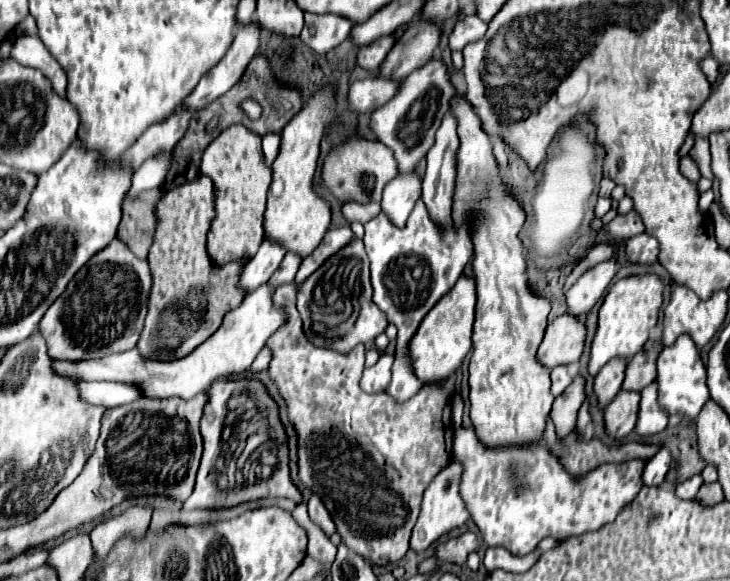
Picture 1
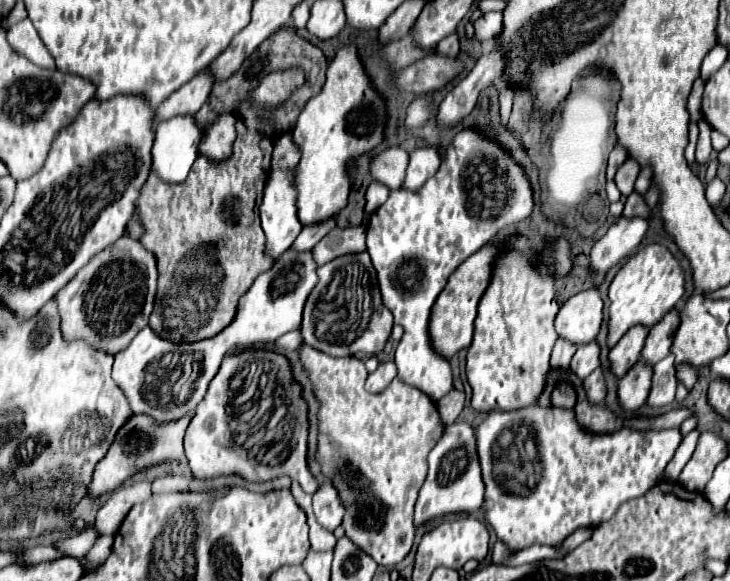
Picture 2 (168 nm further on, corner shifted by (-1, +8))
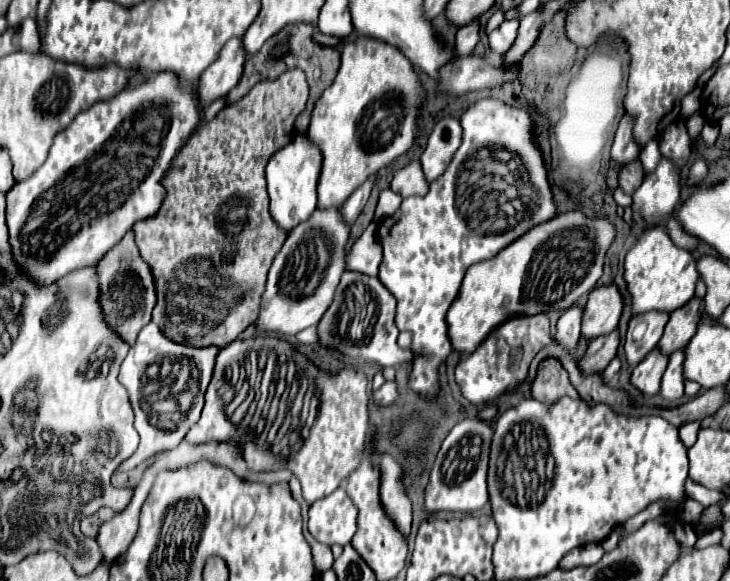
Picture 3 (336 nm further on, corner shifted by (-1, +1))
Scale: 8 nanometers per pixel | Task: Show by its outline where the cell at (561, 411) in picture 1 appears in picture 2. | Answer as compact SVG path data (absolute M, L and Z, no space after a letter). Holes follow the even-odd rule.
M590 342L586 346L580 346L570 362L570 370L580 378L584 380L590 372L594 372L600 362L598 362L598 354L600 354L600 348L596 342Z

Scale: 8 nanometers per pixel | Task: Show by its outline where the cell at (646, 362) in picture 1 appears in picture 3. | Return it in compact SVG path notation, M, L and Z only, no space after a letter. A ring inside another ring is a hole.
M694 297L694 299L690 299L690 303L686 303L686 307L680 307L678 311L670 313L670 321L666 325L666 331L660 339L660 343L658 343L662 353L670 355L678 347L688 345L688 341L694 337L696 327L702 319L700 307L702 307L702 299Z

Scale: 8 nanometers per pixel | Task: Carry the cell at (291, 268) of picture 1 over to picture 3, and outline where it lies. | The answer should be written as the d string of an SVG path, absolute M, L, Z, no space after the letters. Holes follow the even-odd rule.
M378 173L370 175L370 177L358 187L358 191L354 191L354 195L350 195L350 197L346 199L346 203L342 205L342 215L344 215L346 223L352 225L352 223L358 219L358 215L362 213L368 197L370 197L370 191L372 191L376 179L378 179Z

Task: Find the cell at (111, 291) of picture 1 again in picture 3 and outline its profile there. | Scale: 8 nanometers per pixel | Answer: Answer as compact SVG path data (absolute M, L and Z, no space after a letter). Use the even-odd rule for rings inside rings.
M128 231L124 239L100 259L98 277L100 277L100 299L106 313L106 321L110 323L110 327L114 327L114 331L118 331L118 335L128 345L134 345L142 327L150 323L150 315L156 305L154 279L152 279L150 267L146 267L146 263L138 253L134 231ZM120 299L122 299L122 309L120 309Z

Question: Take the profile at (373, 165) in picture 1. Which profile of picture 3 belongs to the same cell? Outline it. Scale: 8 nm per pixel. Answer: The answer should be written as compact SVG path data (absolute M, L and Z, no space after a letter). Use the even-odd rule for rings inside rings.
M412 161L408 163L404 169L400 169L394 175L394 181L390 185L390 189L394 189L398 195L402 197L410 197L410 195L426 195L428 187L426 187L426 177L422 173L420 161Z

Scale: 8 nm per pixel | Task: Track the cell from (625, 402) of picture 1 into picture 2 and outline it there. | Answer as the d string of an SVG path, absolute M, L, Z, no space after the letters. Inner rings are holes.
M640 360L618 382L618 402L626 412L634 412L646 402L646 396L650 392L650 376L652 368Z

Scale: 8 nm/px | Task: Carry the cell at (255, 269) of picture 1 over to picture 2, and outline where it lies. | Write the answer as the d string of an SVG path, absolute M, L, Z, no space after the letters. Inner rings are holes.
M286 132L274 142L270 176L266 180L264 200L260 204L262 230L266 234L266 256L270 256L272 260L278 260L290 248L290 244L296 240L298 232L302 230L302 224L298 224L298 216L294 210L294 186L290 184L294 176L294 164L298 164L298 146L290 142L290 134Z

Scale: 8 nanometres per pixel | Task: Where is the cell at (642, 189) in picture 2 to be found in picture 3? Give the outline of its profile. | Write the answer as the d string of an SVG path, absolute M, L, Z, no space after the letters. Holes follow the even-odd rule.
M648 141L648 145L644 145L640 149L640 161L644 165L644 171L652 171L654 165L658 165L660 159L660 151L658 151L658 143L656 141Z

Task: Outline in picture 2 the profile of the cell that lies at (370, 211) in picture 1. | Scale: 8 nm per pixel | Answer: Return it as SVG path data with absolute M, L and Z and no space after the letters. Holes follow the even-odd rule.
M372 182L372 184L366 188L366 194L364 194L364 200L366 200L366 204L364 204L364 212L366 212L366 214L372 214L374 208L382 206L382 204L386 202L388 192L390 192L390 190L388 190L384 184Z

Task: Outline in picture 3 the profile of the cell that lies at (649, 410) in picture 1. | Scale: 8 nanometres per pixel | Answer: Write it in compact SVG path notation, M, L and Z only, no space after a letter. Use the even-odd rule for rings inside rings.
M678 349L670 355L668 369L662 377L660 395L664 399L680 399L684 395L684 349Z

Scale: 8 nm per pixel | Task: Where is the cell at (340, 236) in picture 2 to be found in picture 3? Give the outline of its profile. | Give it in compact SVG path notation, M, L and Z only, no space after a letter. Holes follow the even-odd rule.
M372 223L364 231L364 235L352 245L350 253L346 255L346 265L350 271L378 277L380 263L382 263L382 247L376 239L376 225Z

